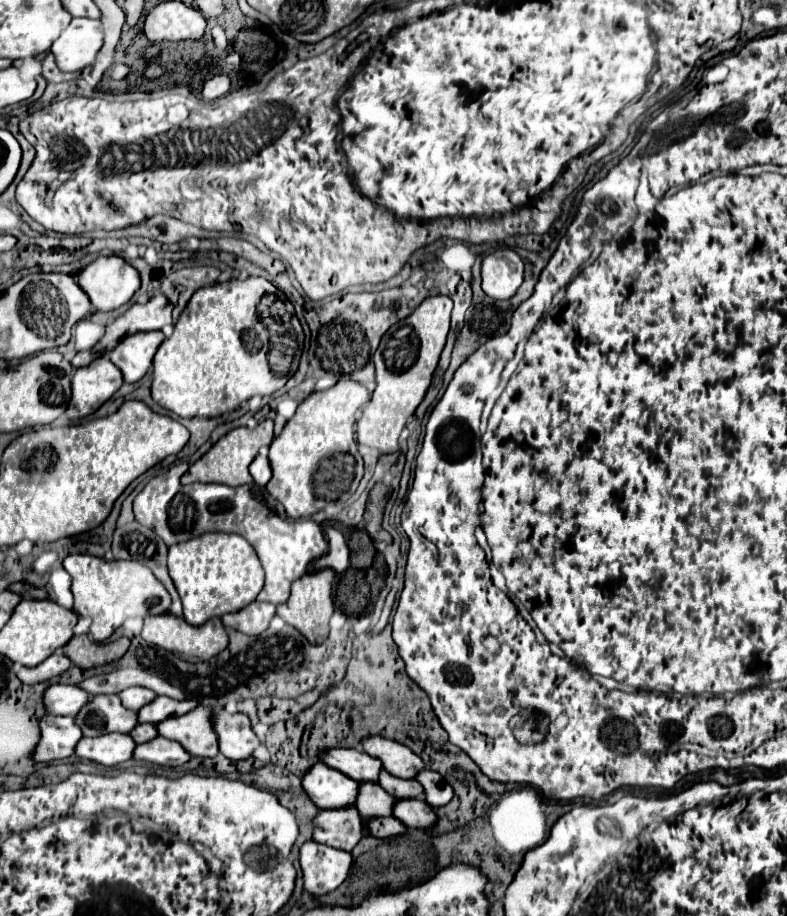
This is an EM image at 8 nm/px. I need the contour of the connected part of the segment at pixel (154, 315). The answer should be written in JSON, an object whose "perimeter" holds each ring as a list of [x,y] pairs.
{"perimeter":[[[156,294],[146,304],[130,306],[120,318],[108,324],[104,338],[92,350],[78,352],[72,358],[72,366],[82,368],[90,364],[98,354],[112,350],[124,336],[146,332],[146,330],[162,330],[168,324],[172,324],[172,304],[162,294]]]}

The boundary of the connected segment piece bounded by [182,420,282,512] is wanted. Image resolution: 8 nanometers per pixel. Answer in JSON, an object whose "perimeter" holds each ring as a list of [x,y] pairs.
{"perimeter":[[[266,420],[266,422],[262,422],[262,424],[258,424],[256,428],[234,428],[234,430],[230,430],[226,436],[222,436],[196,464],[192,464],[190,466],[190,470],[182,476],[182,484],[192,484],[192,482],[220,482],[220,484],[226,484],[226,486],[232,486],[232,488],[238,488],[238,486],[244,486],[244,484],[253,484],[254,492],[257,495],[257,500],[268,506],[268,508],[272,508],[272,510],[278,510],[278,512],[282,512],[282,508],[280,508],[280,504],[277,500],[275,500],[265,489],[265,487],[259,487],[258,485],[252,482],[252,476],[248,474],[248,466],[250,466],[250,462],[254,460],[254,456],[258,454],[258,450],[260,450],[260,446],[264,446],[264,444],[270,444],[272,442],[272,438],[274,438],[274,424],[272,424],[272,420]]]}

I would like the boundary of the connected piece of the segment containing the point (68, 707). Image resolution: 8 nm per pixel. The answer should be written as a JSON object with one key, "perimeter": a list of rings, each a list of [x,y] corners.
{"perimeter":[[[56,684],[48,686],[44,692],[44,706],[48,714],[54,716],[74,716],[86,702],[90,694],[80,690],[78,686],[66,686],[66,684]]]}

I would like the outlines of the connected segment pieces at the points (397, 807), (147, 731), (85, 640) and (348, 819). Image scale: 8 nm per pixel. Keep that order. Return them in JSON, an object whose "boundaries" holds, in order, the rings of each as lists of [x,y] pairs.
{"boundaries":[[[[422,798],[396,800],[392,806],[392,816],[406,828],[428,828],[436,822],[436,812]]],[[[138,724],[132,732],[128,732],[132,736],[132,740],[136,740],[136,744],[142,744],[142,742],[148,742],[152,738],[158,736],[156,732],[156,726],[154,724]]],[[[82,634],[82,636],[74,636],[62,648],[62,652],[64,652],[64,656],[68,656],[72,660],[72,664],[76,664],[80,668],[94,668],[94,666],[102,666],[102,664],[114,662],[114,660],[120,660],[128,648],[130,648],[128,638],[120,638],[120,640],[108,642],[108,644],[96,644],[86,634]]],[[[356,808],[320,810],[316,814],[316,824],[312,830],[314,842],[340,850],[352,850],[360,838],[362,838],[362,820]]]]}

